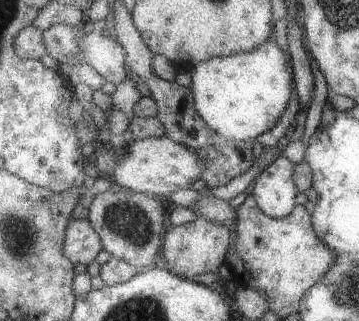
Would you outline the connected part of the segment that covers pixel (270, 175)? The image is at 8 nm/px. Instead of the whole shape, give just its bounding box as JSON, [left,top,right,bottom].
[249,154,296,218]

